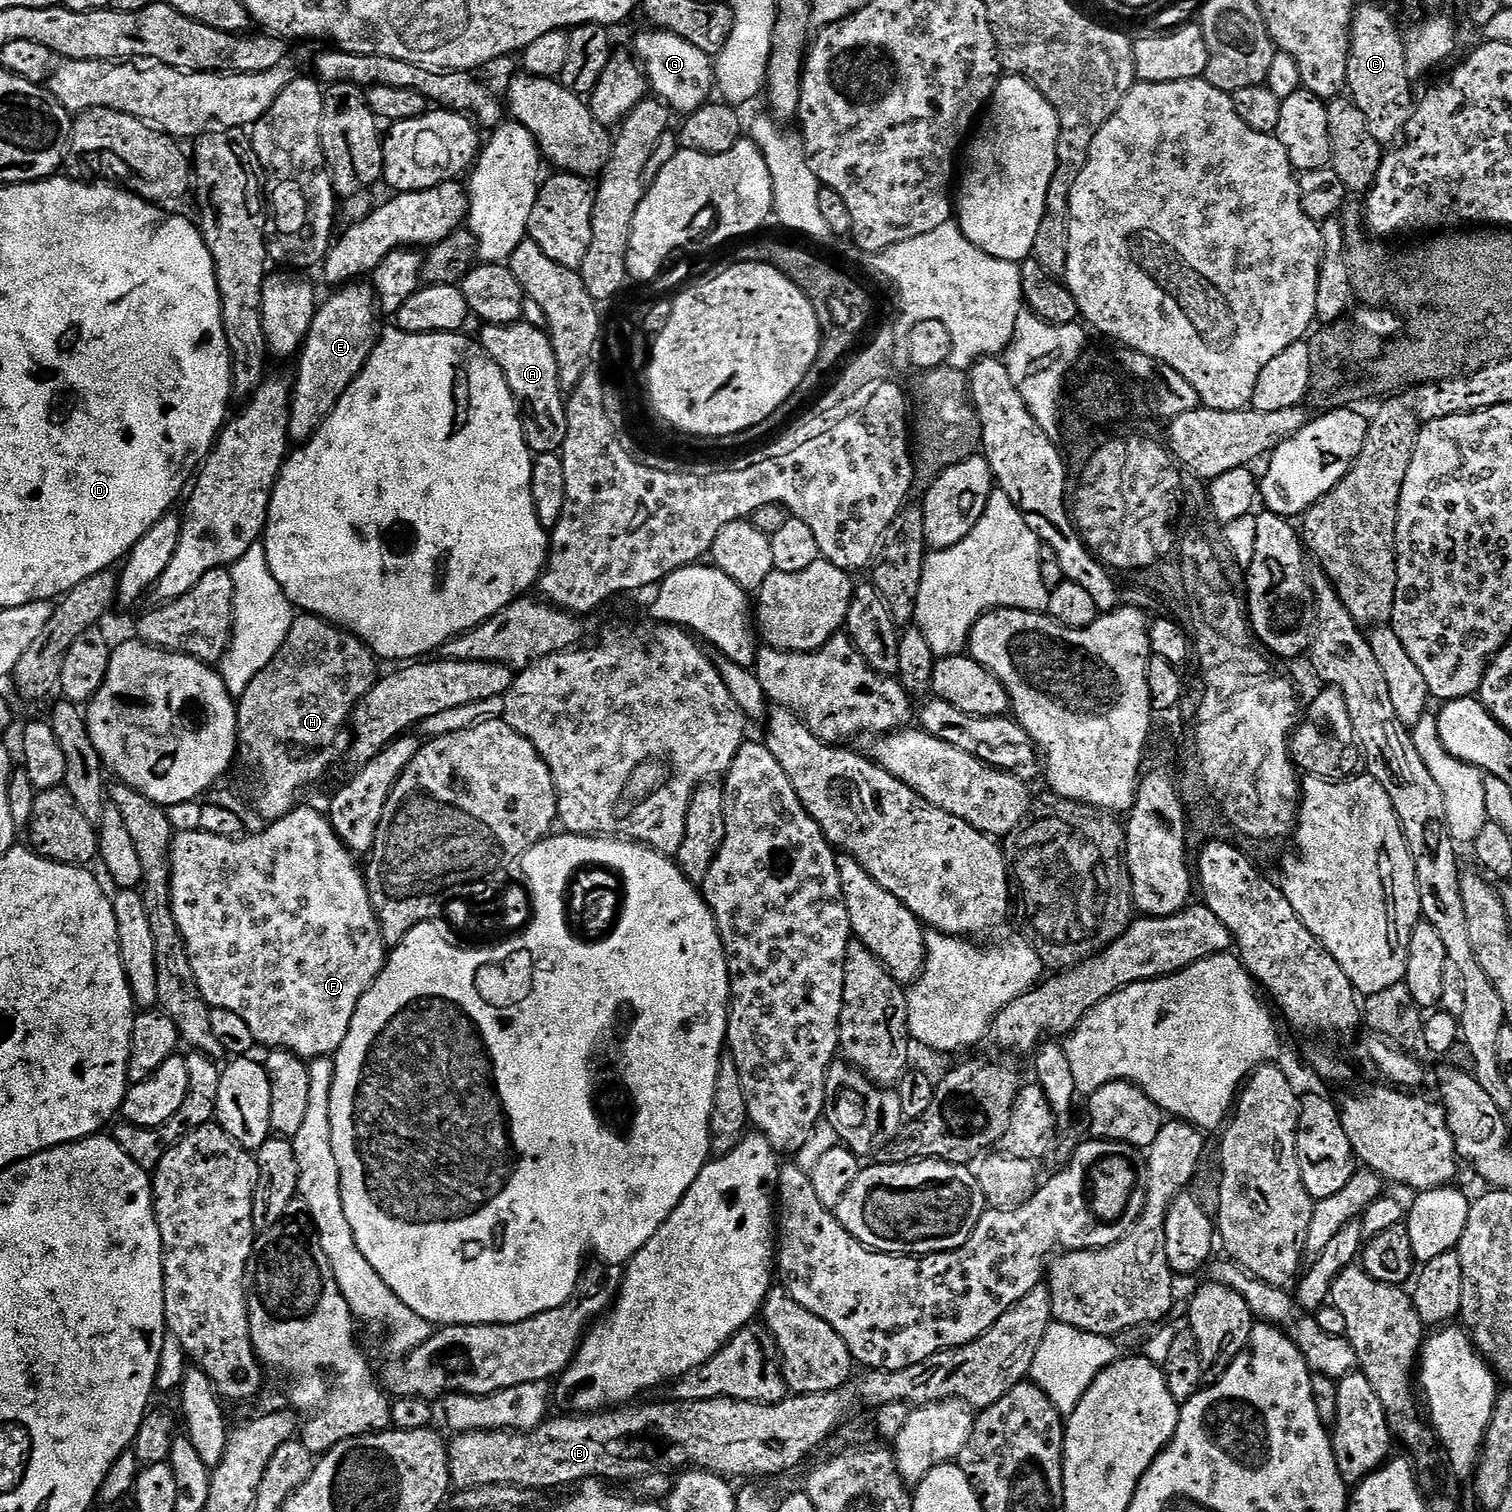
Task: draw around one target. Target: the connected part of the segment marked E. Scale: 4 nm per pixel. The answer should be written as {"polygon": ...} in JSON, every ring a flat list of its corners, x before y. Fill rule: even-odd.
{"polygon":[[353,282,335,289,328,301,316,309,312,325,298,353,300,369,296,372,292,389,292,409,288,423,288,438,293,445,303,446,330,418,334,406,358,378,366,366,378,339,376,316,378,305,371,283]]}

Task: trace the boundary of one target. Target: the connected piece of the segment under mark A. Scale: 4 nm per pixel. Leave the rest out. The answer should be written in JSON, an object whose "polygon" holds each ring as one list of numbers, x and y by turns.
{"polygon":[[523,322,514,324,484,324,481,327,478,343,484,349,491,360,502,370,506,382,512,391,512,397,524,419,524,437,528,440,528,447,533,453,560,452,566,442,566,392,560,387,560,375,558,374,558,358,554,358,554,346,547,331,535,328]]}

